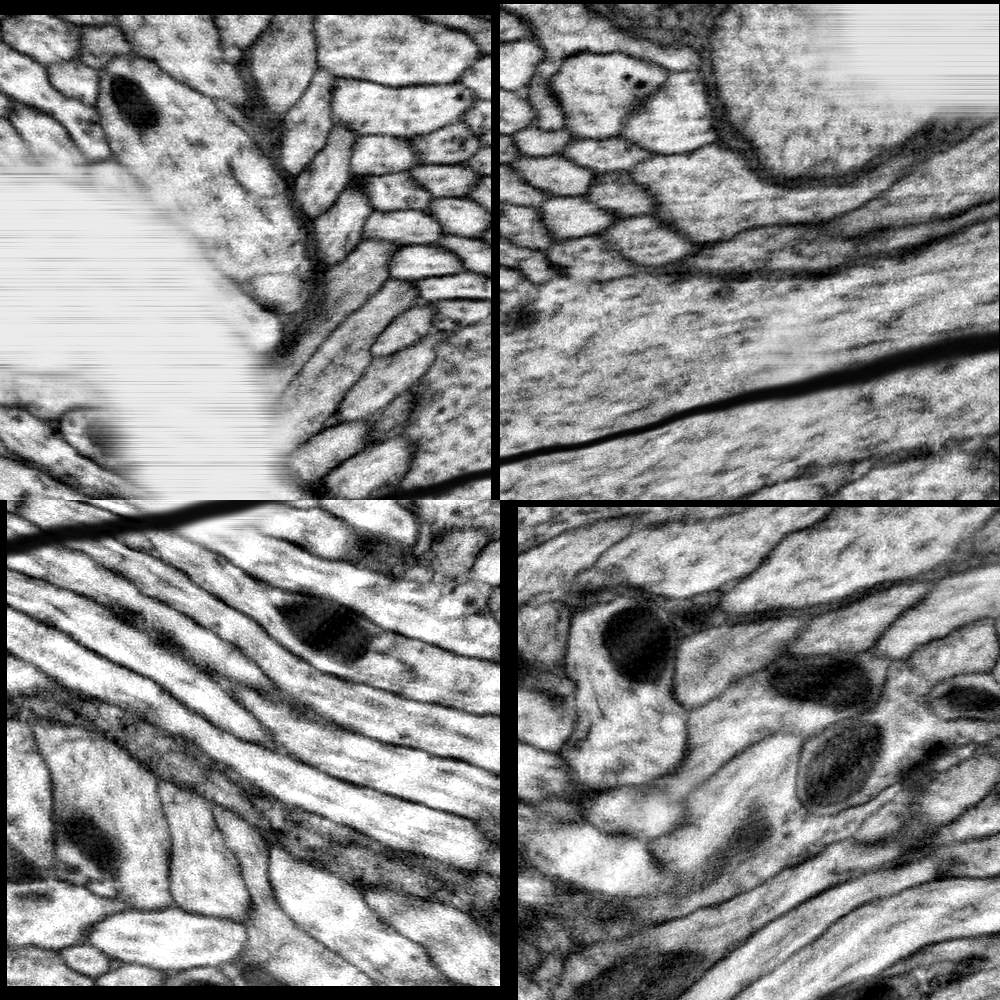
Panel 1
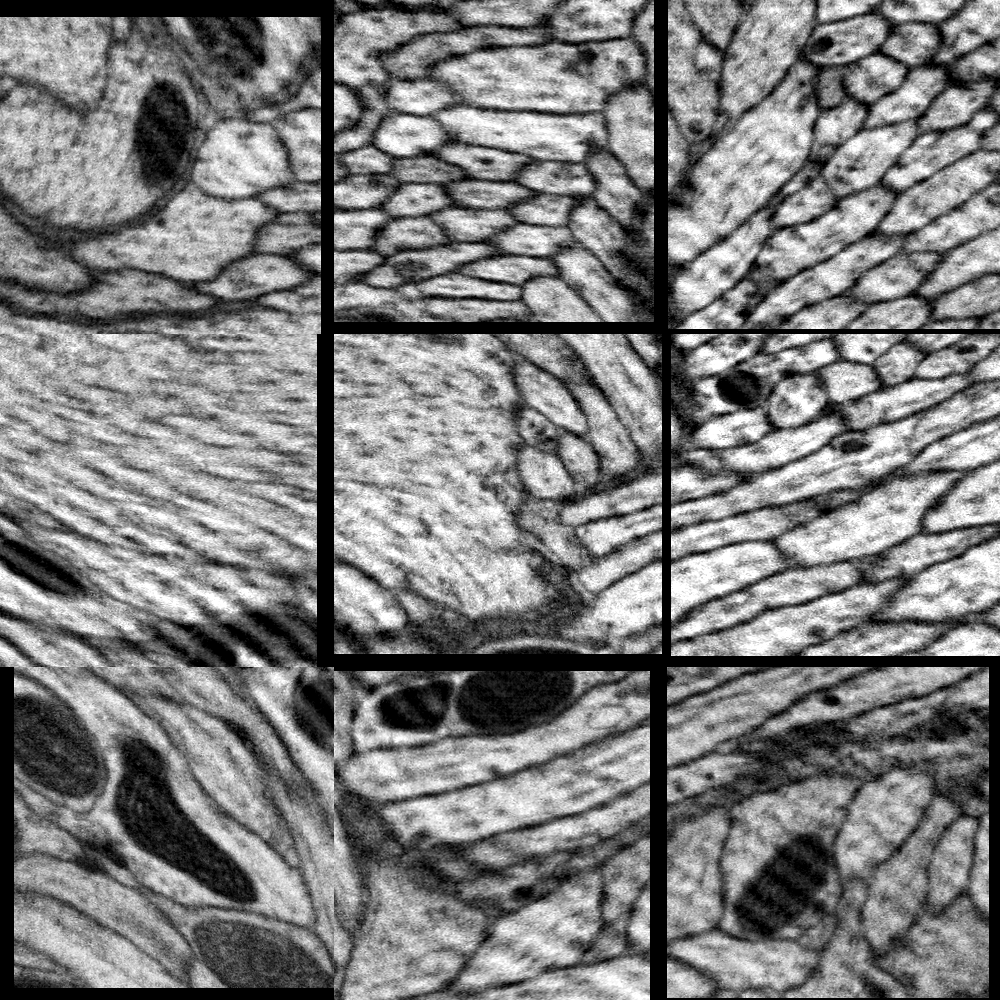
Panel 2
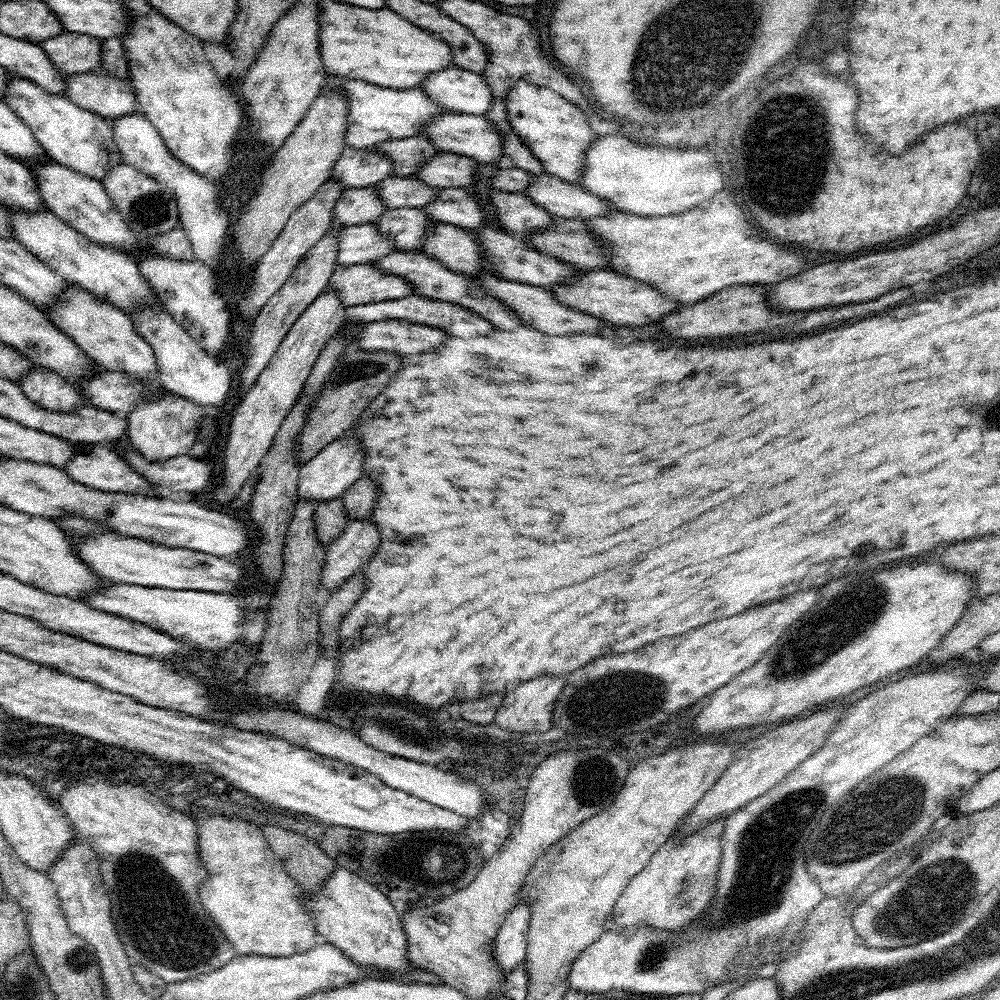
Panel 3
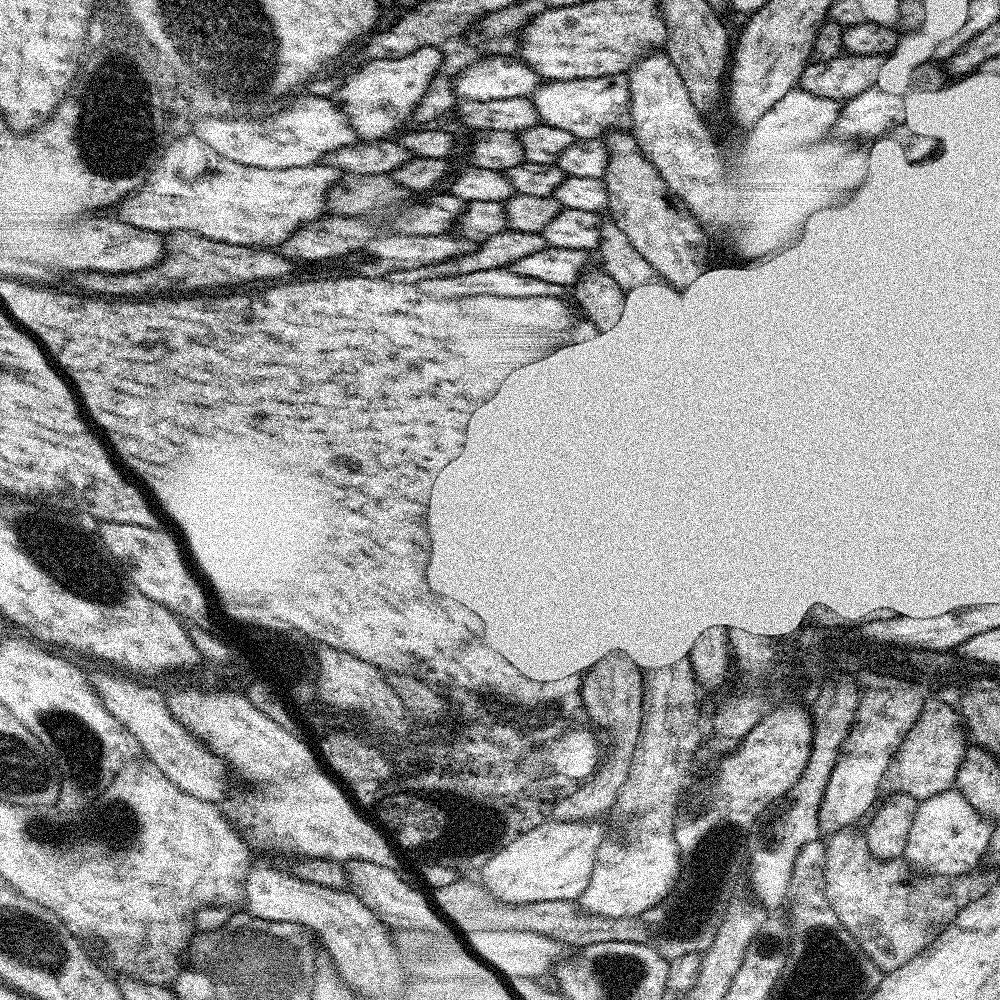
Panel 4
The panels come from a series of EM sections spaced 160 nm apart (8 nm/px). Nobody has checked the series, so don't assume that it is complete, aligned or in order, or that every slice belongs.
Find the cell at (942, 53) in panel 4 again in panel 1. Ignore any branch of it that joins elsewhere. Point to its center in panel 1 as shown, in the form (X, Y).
(21, 78)

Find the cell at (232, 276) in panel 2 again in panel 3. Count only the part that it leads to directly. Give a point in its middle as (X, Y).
(602, 295)

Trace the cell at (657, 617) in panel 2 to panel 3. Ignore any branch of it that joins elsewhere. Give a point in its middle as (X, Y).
(199, 617)

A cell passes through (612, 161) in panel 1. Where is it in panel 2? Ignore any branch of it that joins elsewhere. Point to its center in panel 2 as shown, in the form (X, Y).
(298, 197)

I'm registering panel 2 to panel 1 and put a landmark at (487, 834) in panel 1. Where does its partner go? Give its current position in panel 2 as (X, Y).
(340, 876)

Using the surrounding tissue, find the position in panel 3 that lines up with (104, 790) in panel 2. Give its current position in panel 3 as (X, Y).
(816, 864)

